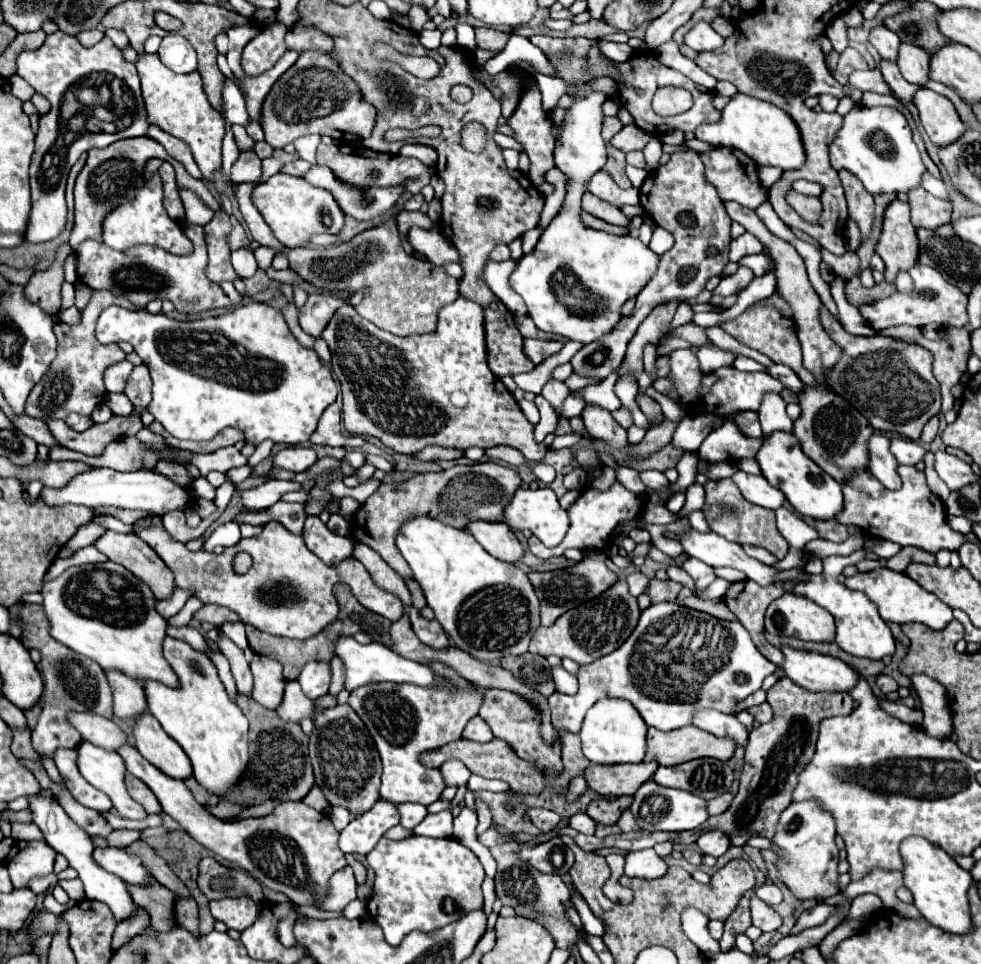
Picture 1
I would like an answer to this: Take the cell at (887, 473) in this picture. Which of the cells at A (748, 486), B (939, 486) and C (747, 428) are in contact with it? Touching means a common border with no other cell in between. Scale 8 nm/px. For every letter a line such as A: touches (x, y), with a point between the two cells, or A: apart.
A: apart
B: apart
C: apart

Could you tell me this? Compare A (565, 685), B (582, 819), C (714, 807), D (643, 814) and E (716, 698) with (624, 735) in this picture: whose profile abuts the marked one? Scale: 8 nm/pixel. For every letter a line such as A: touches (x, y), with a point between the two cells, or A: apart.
A: apart
B: apart
C: apart
D: apart
E: touches (615, 698)

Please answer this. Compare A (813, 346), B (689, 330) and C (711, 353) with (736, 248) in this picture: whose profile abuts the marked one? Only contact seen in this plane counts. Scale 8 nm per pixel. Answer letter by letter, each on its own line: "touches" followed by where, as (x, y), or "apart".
A: touches (756, 237)
B: apart
C: apart

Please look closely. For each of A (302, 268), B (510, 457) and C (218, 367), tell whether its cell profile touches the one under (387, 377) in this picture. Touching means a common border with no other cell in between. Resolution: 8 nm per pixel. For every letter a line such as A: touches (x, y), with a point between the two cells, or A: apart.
A: touches (408, 334)
B: touches (512, 447)
C: touches (335, 377)

